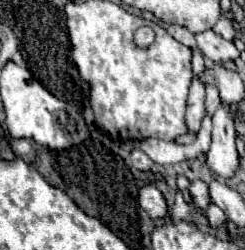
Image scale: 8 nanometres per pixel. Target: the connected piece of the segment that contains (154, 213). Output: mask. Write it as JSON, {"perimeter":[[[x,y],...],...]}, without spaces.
{"perimeter":[[[147,184],[139,190],[139,206],[153,218],[165,218],[169,214],[169,206],[167,200],[163,198],[163,194],[155,188],[155,184]]]}

